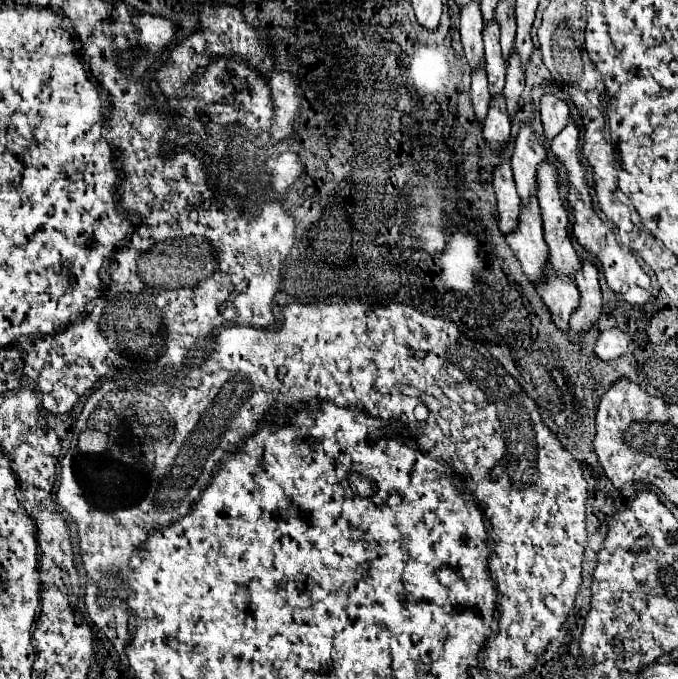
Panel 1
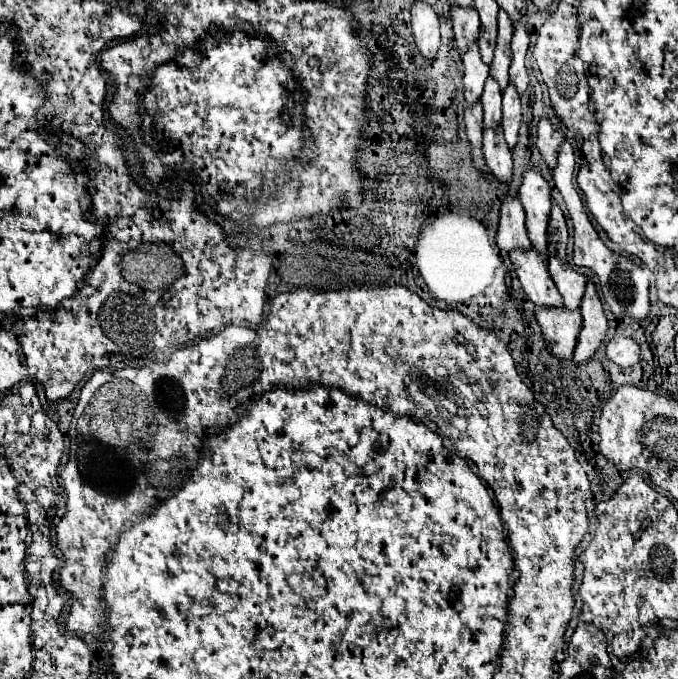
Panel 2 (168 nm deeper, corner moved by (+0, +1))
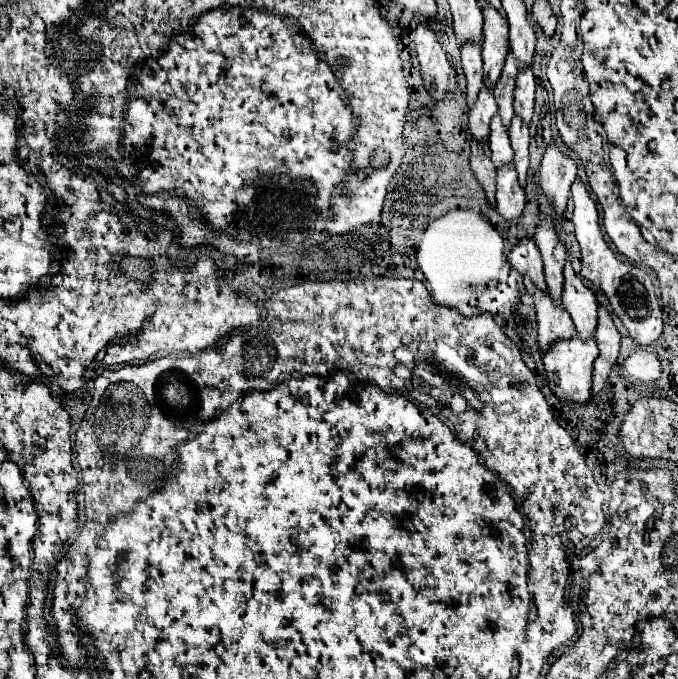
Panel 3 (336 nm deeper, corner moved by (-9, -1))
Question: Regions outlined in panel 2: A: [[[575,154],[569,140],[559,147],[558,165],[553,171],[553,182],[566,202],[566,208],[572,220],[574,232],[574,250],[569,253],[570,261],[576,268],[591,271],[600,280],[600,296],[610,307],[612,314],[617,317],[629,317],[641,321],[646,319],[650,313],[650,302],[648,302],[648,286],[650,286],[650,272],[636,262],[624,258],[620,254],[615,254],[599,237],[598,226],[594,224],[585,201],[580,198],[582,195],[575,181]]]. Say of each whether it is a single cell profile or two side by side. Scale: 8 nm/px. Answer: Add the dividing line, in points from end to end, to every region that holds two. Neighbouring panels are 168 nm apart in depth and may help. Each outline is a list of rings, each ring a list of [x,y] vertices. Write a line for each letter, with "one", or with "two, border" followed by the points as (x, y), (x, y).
A: one

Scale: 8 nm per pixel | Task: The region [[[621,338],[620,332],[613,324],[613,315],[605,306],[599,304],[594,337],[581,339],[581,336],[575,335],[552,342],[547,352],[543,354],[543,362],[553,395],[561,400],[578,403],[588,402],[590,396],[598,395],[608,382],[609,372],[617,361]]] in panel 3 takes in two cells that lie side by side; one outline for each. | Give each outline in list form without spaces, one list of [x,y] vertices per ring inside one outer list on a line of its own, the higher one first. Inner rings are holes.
[[[600,304],[598,305],[598,323],[594,337],[598,344],[599,356],[593,363],[591,395],[598,395],[608,382],[609,372],[617,361],[622,338],[613,324],[613,315]]]
[[[575,335],[552,342],[547,352],[543,354],[543,362],[547,371],[549,388],[553,395],[558,396],[558,399],[561,400],[588,402],[589,397],[592,396],[592,368],[597,356],[599,356],[599,352],[595,337],[581,339],[581,336]]]

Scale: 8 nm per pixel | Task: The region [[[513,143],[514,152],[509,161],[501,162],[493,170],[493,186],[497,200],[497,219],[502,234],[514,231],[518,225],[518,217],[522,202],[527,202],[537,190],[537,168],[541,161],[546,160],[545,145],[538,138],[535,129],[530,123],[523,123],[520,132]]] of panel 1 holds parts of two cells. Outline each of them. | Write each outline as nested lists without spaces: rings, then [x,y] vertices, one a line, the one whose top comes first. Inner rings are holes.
[[[523,123],[517,136],[509,161],[518,196],[522,202],[527,202],[536,193],[537,168],[541,161],[546,160],[547,152],[530,123]]]
[[[510,161],[501,162],[493,170],[493,186],[497,200],[497,219],[502,234],[514,231],[522,204],[513,179]]]

